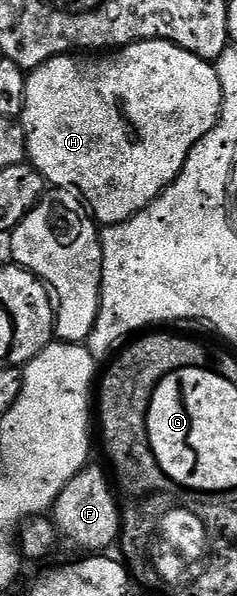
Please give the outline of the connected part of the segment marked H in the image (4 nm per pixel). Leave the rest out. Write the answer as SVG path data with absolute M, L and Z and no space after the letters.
M152 38L150 42L133 42L129 46L120 47L116 52L109 52L104 56L61 54L58 58L47 60L39 68L28 71L27 96L19 121L21 127L25 129L28 161L42 174L46 183L53 188L72 188L83 199L92 217L102 227L107 227L126 222L131 216L135 216L153 203L172 182L180 179L187 156L195 148L195 144L199 144L199 140L207 136L207 132L216 124L220 112L221 88L216 65L175 44Z

